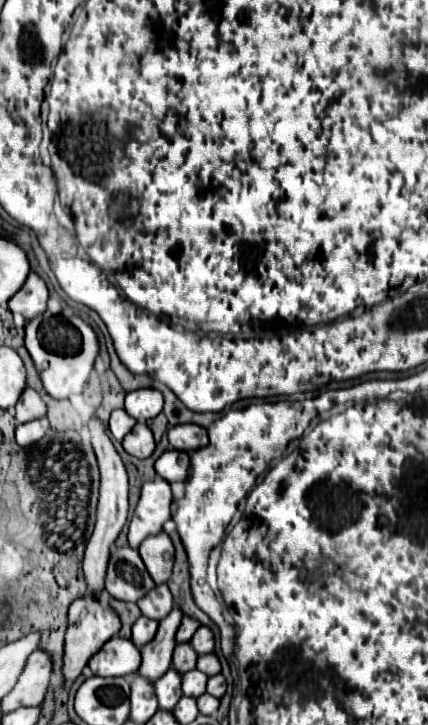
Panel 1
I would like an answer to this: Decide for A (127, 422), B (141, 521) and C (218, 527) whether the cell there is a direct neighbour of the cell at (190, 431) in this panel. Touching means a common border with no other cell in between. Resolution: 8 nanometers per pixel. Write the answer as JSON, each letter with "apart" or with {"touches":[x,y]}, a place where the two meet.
{"A":"apart","B":"apart","C":{"touches":[205,445]}}

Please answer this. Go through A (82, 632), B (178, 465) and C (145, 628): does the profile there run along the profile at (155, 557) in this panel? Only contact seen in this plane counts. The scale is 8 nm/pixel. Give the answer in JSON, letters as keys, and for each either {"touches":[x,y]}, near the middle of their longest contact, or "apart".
{"A":"apart","B":"apart","C":"apart"}

